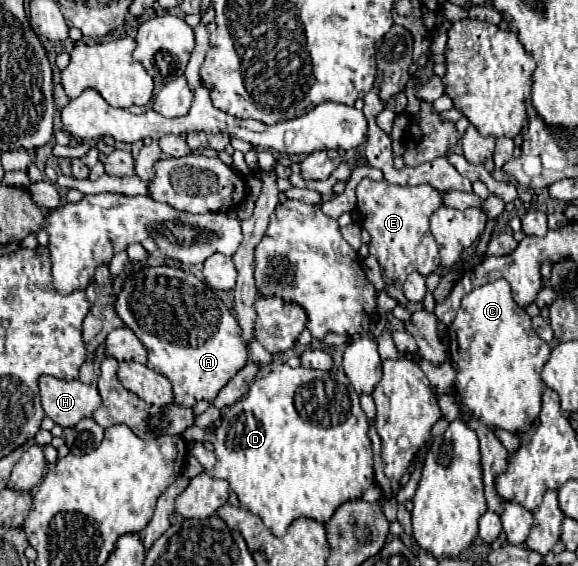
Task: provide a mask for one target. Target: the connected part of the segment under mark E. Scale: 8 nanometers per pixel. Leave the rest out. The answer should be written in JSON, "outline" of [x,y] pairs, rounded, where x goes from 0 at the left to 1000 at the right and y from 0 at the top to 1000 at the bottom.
{"outline":[[[628,314],[618,329],[618,371],[625,378],[625,399],[642,413],[638,445],[656,459],[666,488],[683,502],[694,502],[708,481],[721,477],[728,488],[742,488],[760,473],[760,438],[742,406],[746,378],[766,364],[766,343],[742,325],[728,329],[687,329],[670,318],[649,322]]]}

